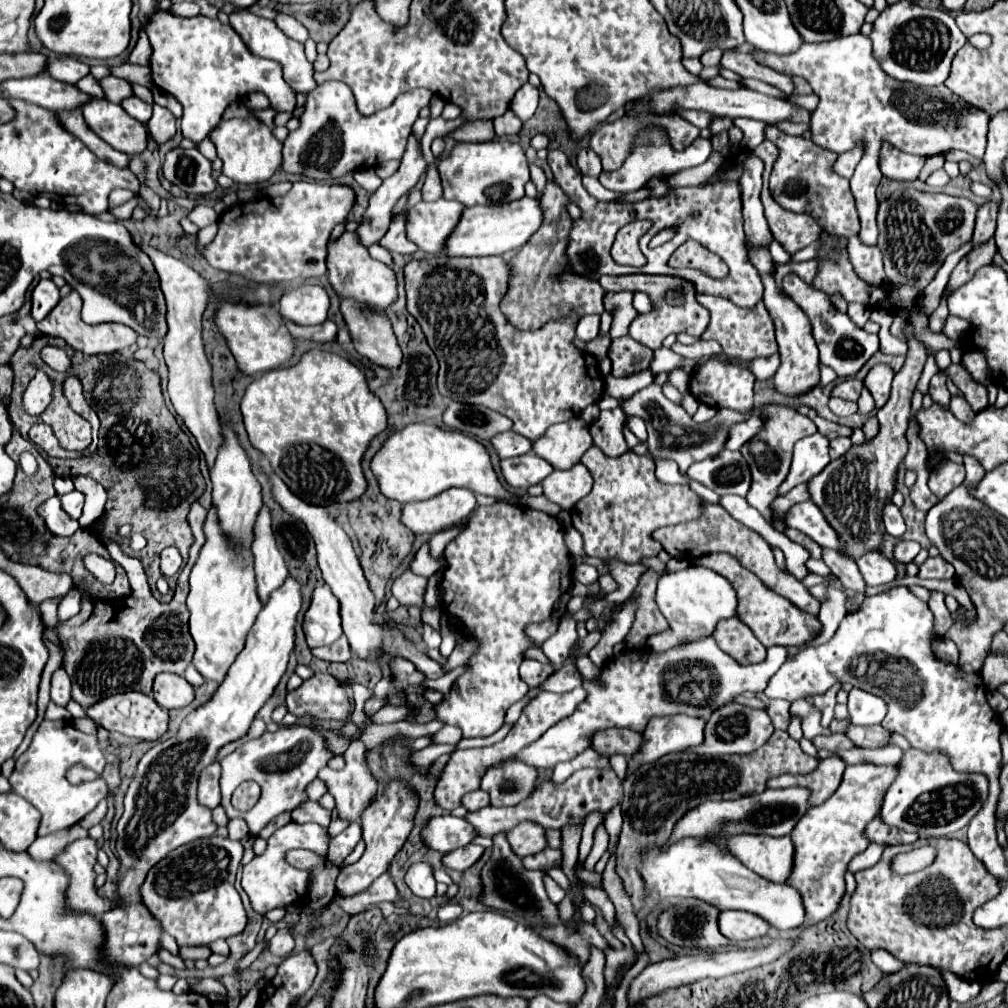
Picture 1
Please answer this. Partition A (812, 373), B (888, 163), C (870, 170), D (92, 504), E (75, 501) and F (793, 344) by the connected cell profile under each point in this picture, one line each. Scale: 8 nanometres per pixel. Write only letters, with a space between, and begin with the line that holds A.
A F
B
C
D
E

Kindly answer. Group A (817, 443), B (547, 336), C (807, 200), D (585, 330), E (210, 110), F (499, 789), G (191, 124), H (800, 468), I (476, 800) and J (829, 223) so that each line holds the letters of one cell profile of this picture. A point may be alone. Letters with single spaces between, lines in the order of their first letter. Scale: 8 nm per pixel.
A H
B
C J
D
E G
F
I

